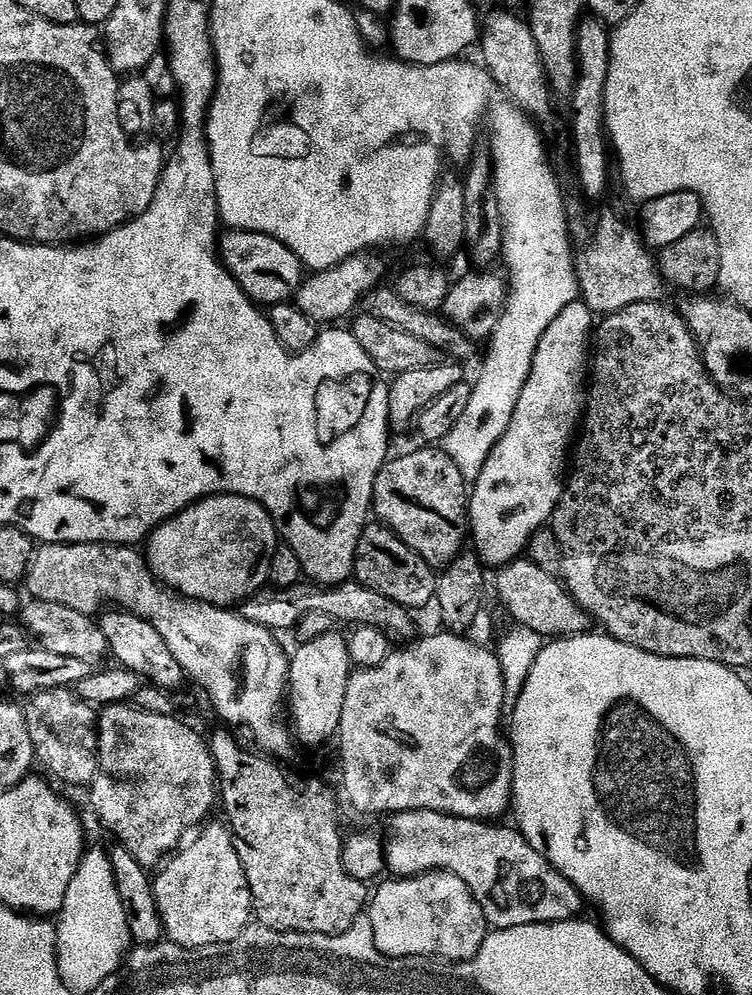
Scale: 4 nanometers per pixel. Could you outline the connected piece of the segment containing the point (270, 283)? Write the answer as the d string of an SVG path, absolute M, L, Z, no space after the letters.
M228 230L219 237L218 251L224 267L240 283L240 289L257 305L273 306L291 301L305 282L304 261L273 236L261 232Z

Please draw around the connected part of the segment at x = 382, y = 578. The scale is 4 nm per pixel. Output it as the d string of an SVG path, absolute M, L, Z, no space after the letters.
M380 522L374 524L365 527L364 534L360 537L356 547L355 583L362 585L363 588L374 590L394 602L398 602L402 608L415 610L415 608L424 608L427 604L431 605L436 595L437 573L413 548L406 546L406 542L402 542L391 528Z

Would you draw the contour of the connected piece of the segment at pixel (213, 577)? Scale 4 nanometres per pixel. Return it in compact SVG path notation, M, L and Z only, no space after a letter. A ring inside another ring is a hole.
M221 494L205 496L160 525L146 541L146 559L148 567L156 573L156 579L178 590L181 596L187 596L189 600L202 600L205 604L236 606L269 583L268 567L277 543L276 525L257 500Z

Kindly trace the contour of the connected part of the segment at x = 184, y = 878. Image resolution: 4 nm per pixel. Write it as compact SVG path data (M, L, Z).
M205 823L189 831L183 837L179 851L154 876L156 901L160 917L164 920L167 939L184 948L210 949L213 945L230 942L242 934L246 922L254 916L250 886L246 882L246 870L242 870L242 858L238 858L236 838L223 823L212 823Z

